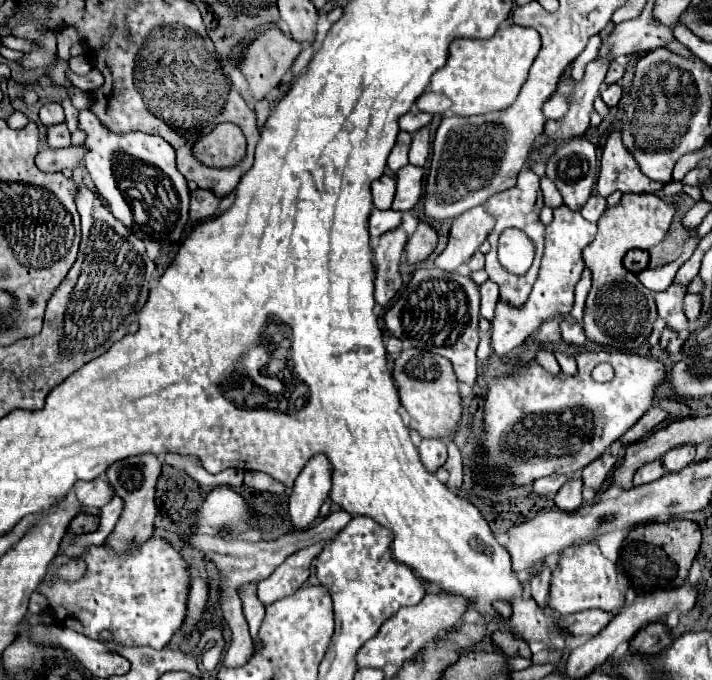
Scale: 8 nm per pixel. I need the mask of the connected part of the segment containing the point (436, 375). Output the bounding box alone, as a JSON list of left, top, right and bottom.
[393,348,461,438]

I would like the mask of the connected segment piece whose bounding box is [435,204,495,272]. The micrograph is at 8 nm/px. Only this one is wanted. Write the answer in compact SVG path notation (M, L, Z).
M487 204L467 210L463 216L455 218L449 230L447 248L437 256L435 266L447 272L455 272L461 264L469 262L475 250L479 250L493 226L495 218L487 212Z

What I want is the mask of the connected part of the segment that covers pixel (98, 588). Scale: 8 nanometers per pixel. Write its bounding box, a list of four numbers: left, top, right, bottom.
[39,536,189,648]

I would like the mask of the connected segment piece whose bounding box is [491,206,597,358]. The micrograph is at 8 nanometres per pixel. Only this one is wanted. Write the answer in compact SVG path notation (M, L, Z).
M559 206L553 210L553 222L547 226L545 234L547 234L545 236L545 254L541 260L539 278L533 286L533 292L531 292L527 304L523 308L511 308L503 302L497 302L495 318L493 318L493 326L491 326L491 348L499 358L507 356L513 348L521 346L527 340L527 336L531 336L541 326L541 322L553 318L557 312L569 314L569 310L573 306L575 284L581 280L583 270L585 270L581 252L595 238L597 226L587 222L577 210Z

